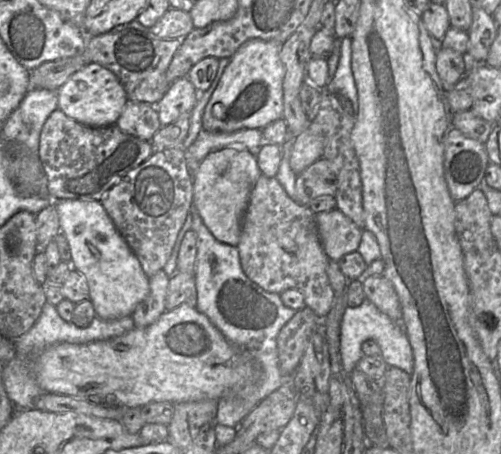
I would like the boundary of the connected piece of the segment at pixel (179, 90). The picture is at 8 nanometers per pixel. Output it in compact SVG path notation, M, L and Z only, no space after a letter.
M183 77L171 83L163 98L155 105L161 126L175 122L183 114L191 114L194 109L197 89L189 78Z

